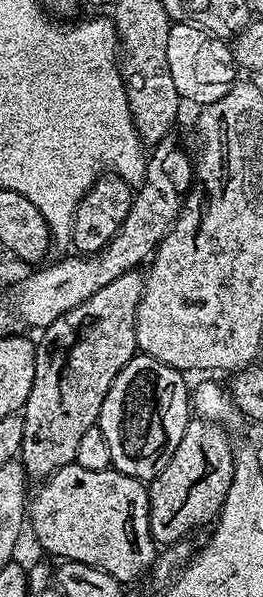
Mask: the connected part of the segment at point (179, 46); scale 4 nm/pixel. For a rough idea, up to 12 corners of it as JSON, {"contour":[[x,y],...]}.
{"contour":[[171,24],[168,67],[183,100],[216,102],[238,74],[231,46]]}

